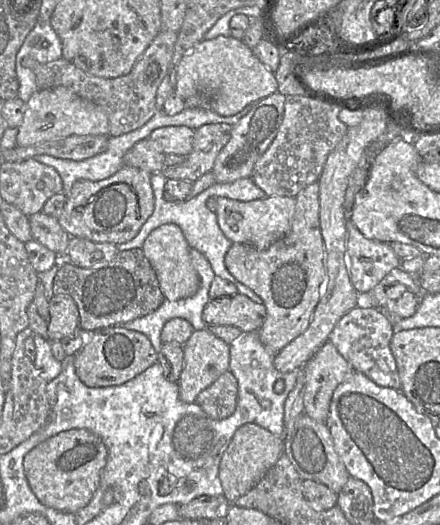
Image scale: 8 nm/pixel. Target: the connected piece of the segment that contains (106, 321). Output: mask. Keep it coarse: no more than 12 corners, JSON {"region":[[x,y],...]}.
{"region":[[142,249],[81,268],[66,260],[52,294],[96,332],[165,300]]}

